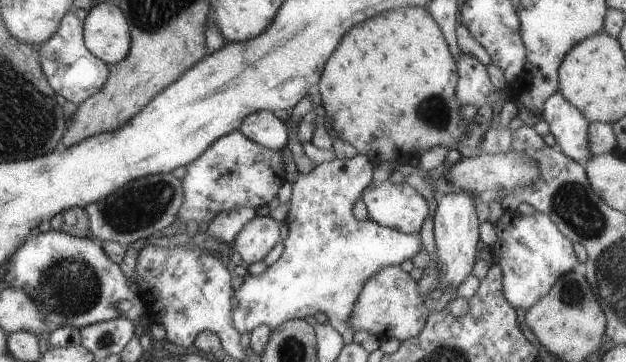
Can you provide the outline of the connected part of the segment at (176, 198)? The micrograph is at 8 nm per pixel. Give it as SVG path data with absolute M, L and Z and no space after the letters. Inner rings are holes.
M160 173L145 176L116 189L111 195L101 198L98 202L84 207L88 217L89 233L97 242L110 241L127 248L129 244L145 239L153 241L153 236L164 228L169 227L175 220L178 209L183 205L184 193L182 180L178 180L171 173Z

